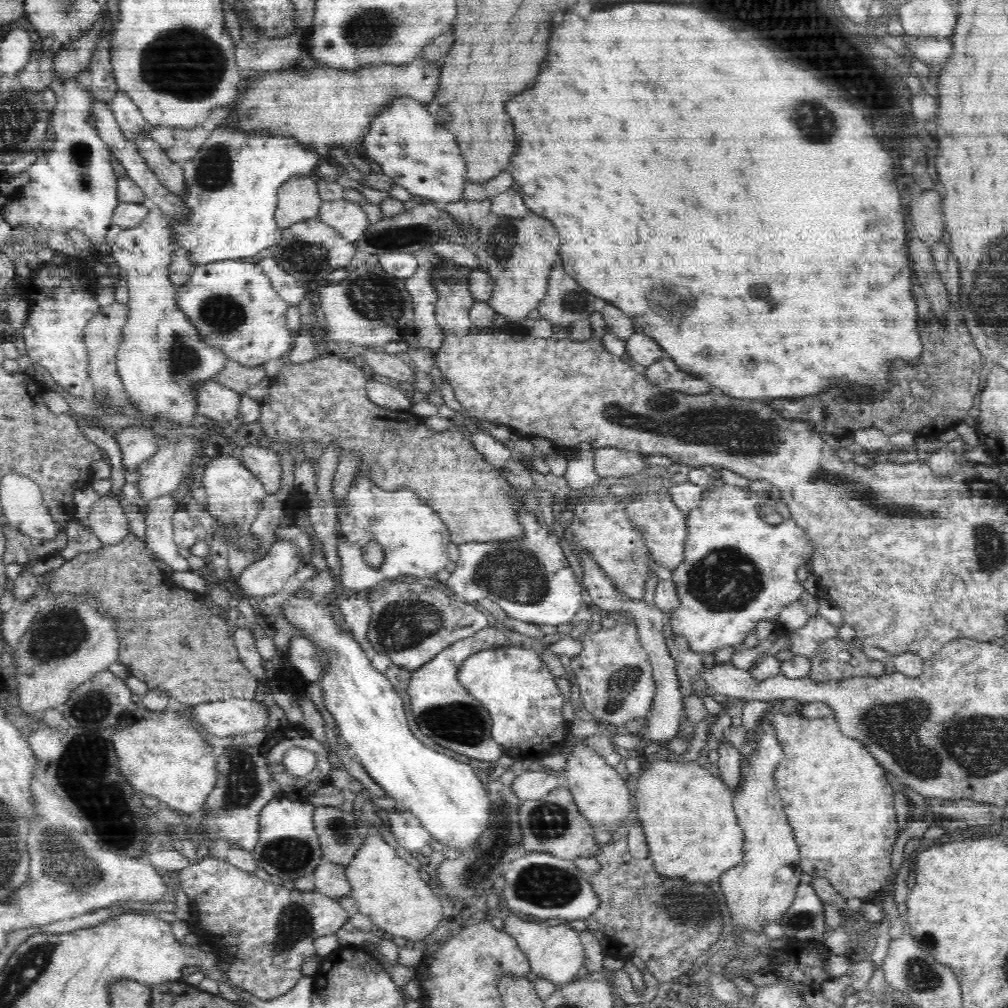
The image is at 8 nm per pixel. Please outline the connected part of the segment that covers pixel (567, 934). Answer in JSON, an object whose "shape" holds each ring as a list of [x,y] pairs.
{"shape":[[[508,914],[503,917],[503,930],[514,937],[520,949],[530,962],[532,974],[538,979],[550,980],[558,986],[572,982],[585,962],[585,950],[579,940],[579,933],[565,921],[535,920],[521,914]]]}

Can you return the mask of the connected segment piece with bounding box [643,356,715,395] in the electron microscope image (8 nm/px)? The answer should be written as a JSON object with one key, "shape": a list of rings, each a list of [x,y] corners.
{"shape":[[[664,356],[654,364],[650,364],[643,374],[653,385],[673,391],[703,395],[715,390],[709,382],[681,371],[668,356]]]}

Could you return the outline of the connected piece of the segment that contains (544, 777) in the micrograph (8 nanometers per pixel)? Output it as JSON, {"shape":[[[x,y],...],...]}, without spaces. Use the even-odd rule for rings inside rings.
{"shape":[[[527,770],[513,780],[510,788],[516,793],[516,797],[526,801],[542,798],[558,786],[561,786],[560,778],[552,775],[549,770]]]}

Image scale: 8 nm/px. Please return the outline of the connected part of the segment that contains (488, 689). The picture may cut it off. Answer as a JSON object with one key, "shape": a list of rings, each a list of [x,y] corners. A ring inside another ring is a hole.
{"shape":[[[506,644],[503,647],[489,648],[469,656],[460,666],[458,677],[460,684],[488,708],[492,716],[492,738],[500,744],[504,754],[514,759],[541,759],[554,748],[562,746],[568,739],[571,723],[564,719],[562,708],[566,704],[564,695],[556,685],[555,677],[548,670],[540,654],[532,649]]]}

